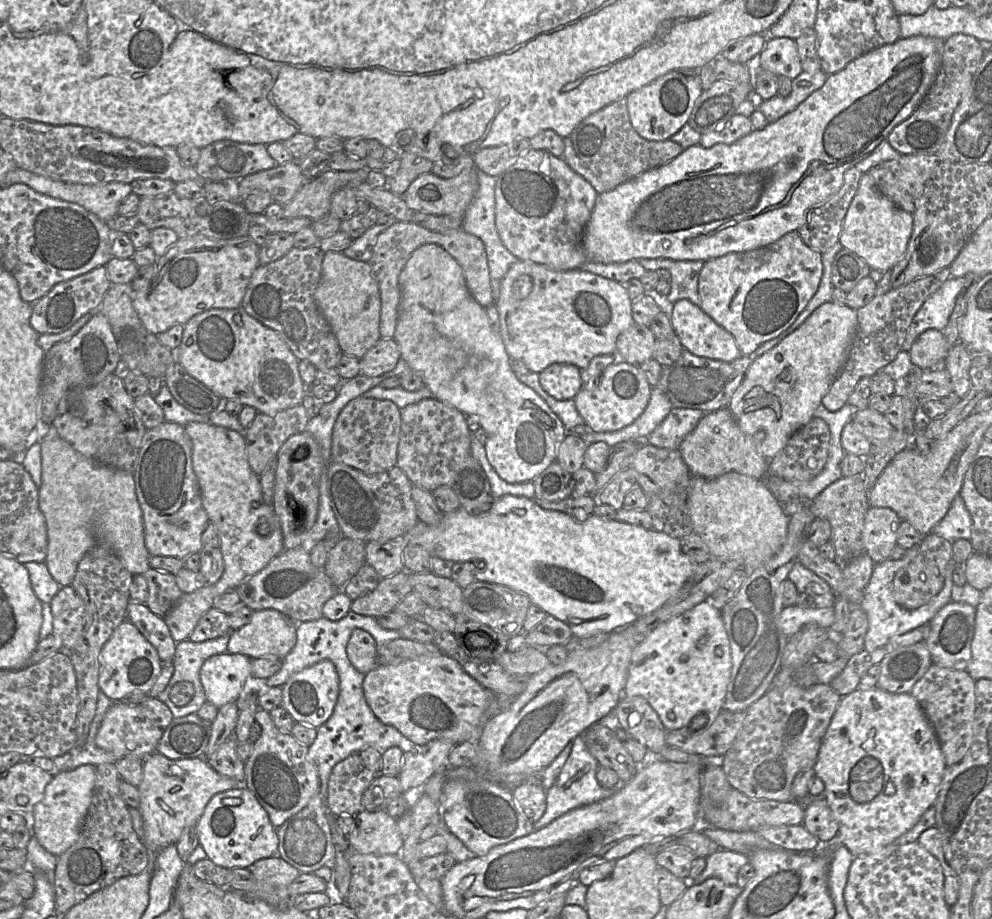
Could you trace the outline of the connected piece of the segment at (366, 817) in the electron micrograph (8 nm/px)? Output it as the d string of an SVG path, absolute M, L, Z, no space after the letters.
M361 810L353 816L353 828L347 835L352 850L363 854L397 854L403 846L397 819L384 810Z

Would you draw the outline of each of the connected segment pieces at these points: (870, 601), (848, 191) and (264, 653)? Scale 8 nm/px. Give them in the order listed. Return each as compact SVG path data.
M915 545L911 549L907 550L906 555L902 559L888 559L882 563L875 564L870 582L864 589L863 600L859 605L866 613L869 621L869 628L864 640L865 650L874 651L884 646L891 638L895 636L900 636L917 627L927 625L942 607L952 601L951 590L952 586L954 585L952 575L956 566L956 563L953 561L953 559L948 563L946 567L944 586L942 590L935 597L933 597L929 603L915 610L907 610L895 602L892 593L892 582L894 580L894 577L900 569L912 561L913 557L918 552L919 545Z
M855 166L848 169L838 192L808 211L805 223L797 231L805 245L822 254L838 241L861 175Z
M274 609L254 611L248 624L230 631L227 652L243 654L250 659L283 659L295 646L296 625Z

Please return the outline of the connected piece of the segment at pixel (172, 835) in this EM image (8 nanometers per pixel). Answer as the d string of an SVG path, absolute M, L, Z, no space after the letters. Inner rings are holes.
M155 752L143 761L143 778L137 786L139 812L143 818L143 843L147 849L162 850L175 844L184 829L196 825L210 799L244 784L219 774L204 757L170 759Z

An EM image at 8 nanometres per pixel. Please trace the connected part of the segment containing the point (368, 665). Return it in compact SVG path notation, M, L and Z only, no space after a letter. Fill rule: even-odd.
M356 628L346 646L347 657L356 670L367 674L378 665L376 642L367 631Z

